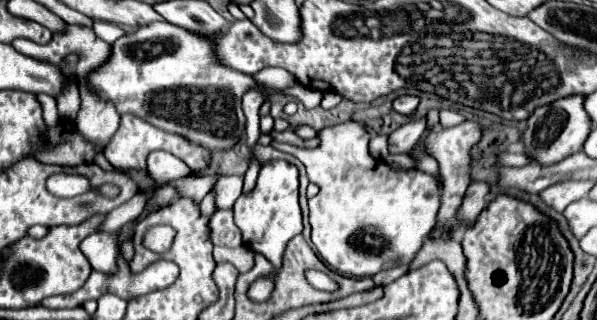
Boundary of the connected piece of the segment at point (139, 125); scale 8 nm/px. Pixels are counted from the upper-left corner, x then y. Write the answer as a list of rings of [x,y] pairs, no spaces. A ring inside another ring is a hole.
[[[122,114],[120,118],[120,128],[116,130],[116,134],[112,136],[112,140],[108,142],[106,150],[104,150],[104,156],[106,160],[116,168],[116,170],[122,170],[122,172],[128,172],[128,170],[144,170],[146,168],[146,158],[150,152],[154,150],[166,150],[174,156],[178,156],[182,162],[188,164],[190,170],[206,170],[210,166],[210,160],[212,160],[212,152],[200,144],[194,144],[190,140],[186,140],[184,136],[180,134],[172,134],[172,132],[164,132],[156,126],[152,126],[150,122],[138,118],[138,116],[132,116],[132,114]]]

